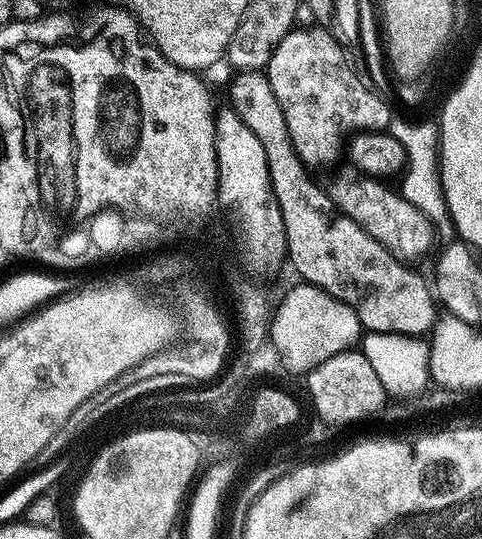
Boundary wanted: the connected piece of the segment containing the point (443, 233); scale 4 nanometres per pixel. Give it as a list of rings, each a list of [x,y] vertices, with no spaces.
[[[395,118],[388,128],[389,134],[404,147],[406,163],[401,172],[402,187],[400,194],[414,205],[428,219],[434,228],[437,238],[450,241],[455,238],[454,224],[446,209],[446,198],[442,192],[442,182],[438,176],[438,129],[433,122],[409,123],[406,119]]]

